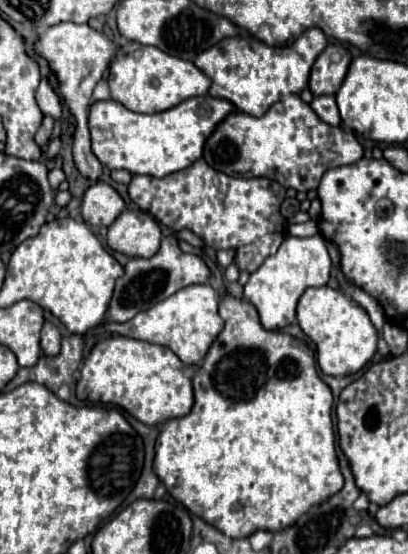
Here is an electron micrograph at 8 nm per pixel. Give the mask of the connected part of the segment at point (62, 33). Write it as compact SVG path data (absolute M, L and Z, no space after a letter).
M58 23L38 35L38 41L34 43L36 55L44 57L48 61L50 71L56 75L58 81L58 95L62 97L64 105L68 107L70 115L74 117L74 163L78 171L90 179L98 181L102 175L102 163L94 157L90 149L90 135L88 135L88 107L92 103L92 91L96 83L102 79L116 45L108 41L108 37L90 25L76 25L76 23Z

